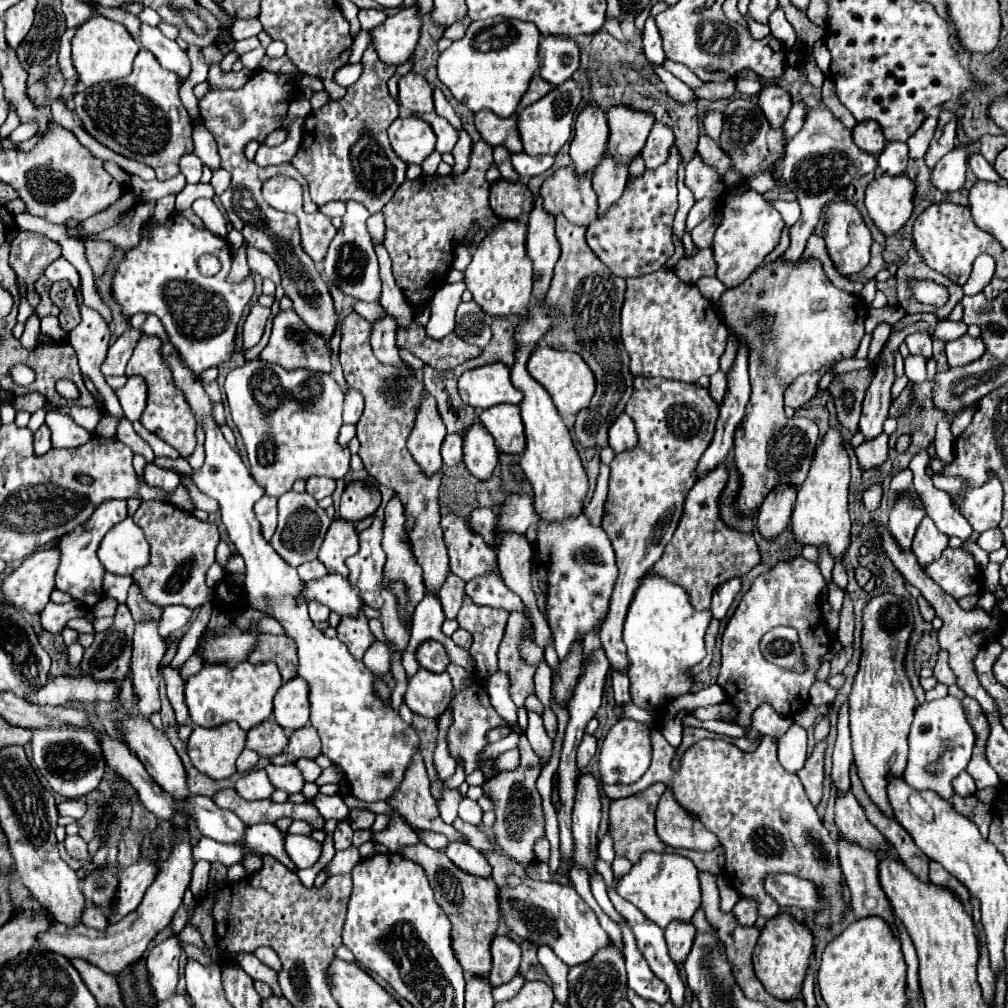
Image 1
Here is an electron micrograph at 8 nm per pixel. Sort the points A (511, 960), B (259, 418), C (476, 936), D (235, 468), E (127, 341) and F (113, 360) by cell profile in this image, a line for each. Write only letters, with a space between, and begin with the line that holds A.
A
B
C
D
E F

